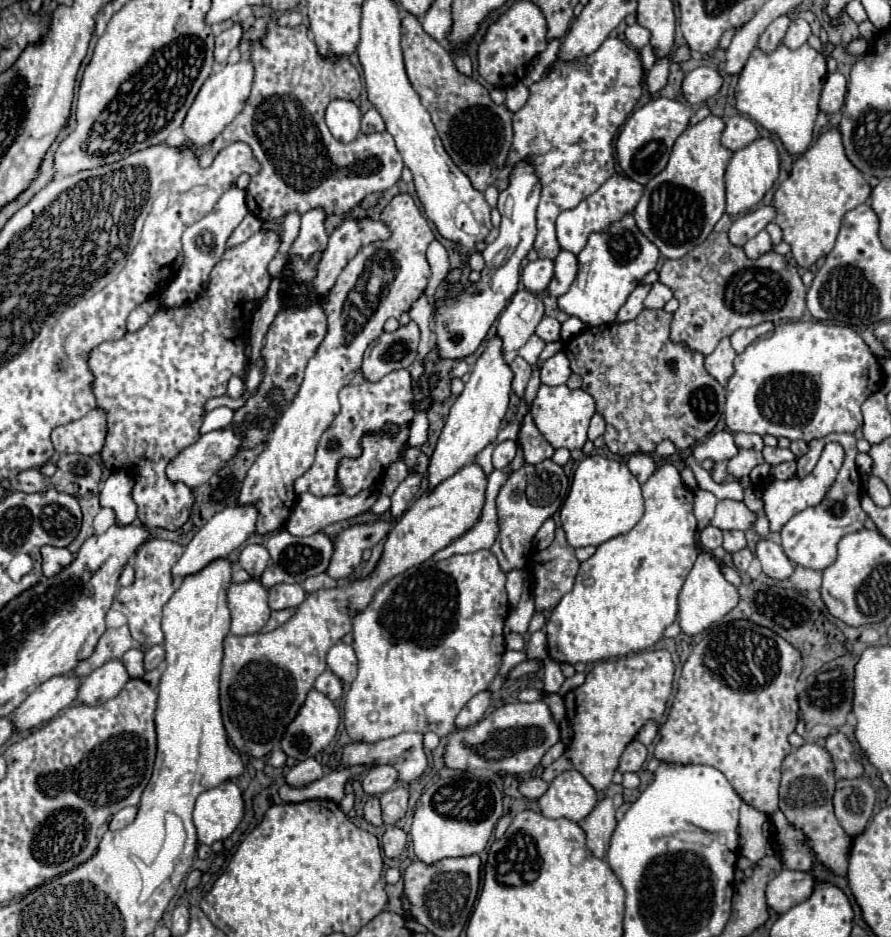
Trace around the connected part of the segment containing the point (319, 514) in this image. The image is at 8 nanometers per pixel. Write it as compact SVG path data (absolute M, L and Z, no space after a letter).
M377 488L357 494L357 498L345 498L343 494L317 498L313 494L301 494L287 520L287 530L293 536L311 536L333 522L341 522L363 514L373 506L377 498Z

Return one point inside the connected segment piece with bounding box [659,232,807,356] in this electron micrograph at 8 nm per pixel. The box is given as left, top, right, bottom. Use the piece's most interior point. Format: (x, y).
(744, 292)

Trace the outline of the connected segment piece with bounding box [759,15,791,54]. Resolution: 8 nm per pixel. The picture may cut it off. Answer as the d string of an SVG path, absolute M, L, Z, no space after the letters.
M787 15L780 16L774 22L767 26L767 30L761 34L759 38L759 50L763 50L765 54L771 54L779 44L781 44L786 31L790 24L790 19Z

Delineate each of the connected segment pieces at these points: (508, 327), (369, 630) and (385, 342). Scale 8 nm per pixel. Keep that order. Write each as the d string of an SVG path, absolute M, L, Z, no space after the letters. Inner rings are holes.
M529 290L515 292L497 318L497 336L503 340L503 352L519 350L531 338L543 314L545 308L537 294Z
M491 550L457 554L457 556L451 556L451 558L441 560L441 562L427 560L423 564L409 568L407 572L387 580L375 592L371 604L353 616L353 650L355 650L357 660L359 660L359 672L357 672L357 678L353 680L349 692L347 692L347 698L345 698L343 718L345 718L345 730L347 730L349 738L351 740L365 740L365 742L379 742L381 738L391 738L391 736L397 736L401 732L435 732L441 738L451 734L457 728L455 718L457 718L459 710L467 704L467 700L473 694L487 690L499 672L501 658L505 654L503 622L505 622L507 612L509 612L509 606L507 606L507 592L505 592L505 572L499 568L497 558L493 556Z
M411 320L395 332L383 332L375 344L365 350L361 372L365 380L379 382L393 370L409 368L417 360L419 326Z

